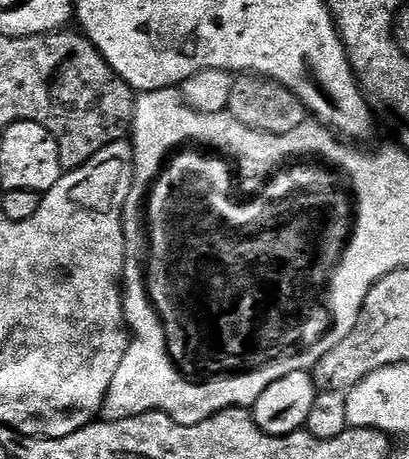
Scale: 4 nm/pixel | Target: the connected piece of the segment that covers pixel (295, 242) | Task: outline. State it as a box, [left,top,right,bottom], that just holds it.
[141,148,346,426]

